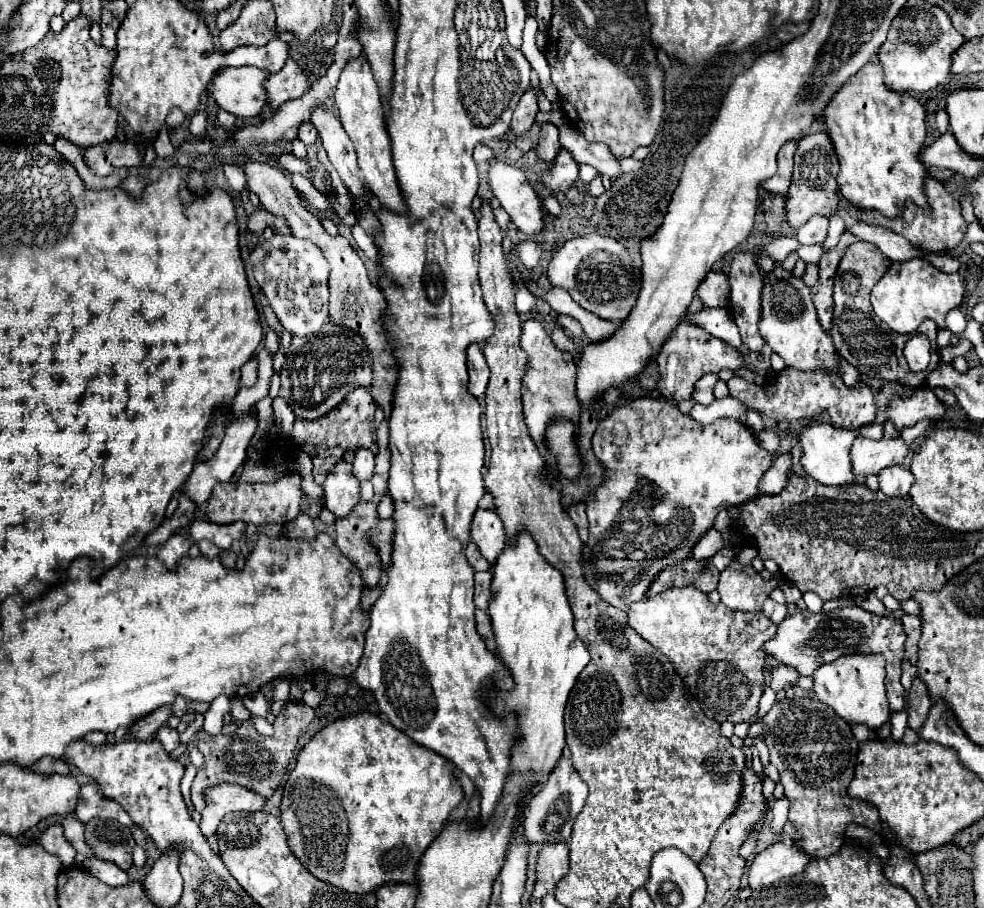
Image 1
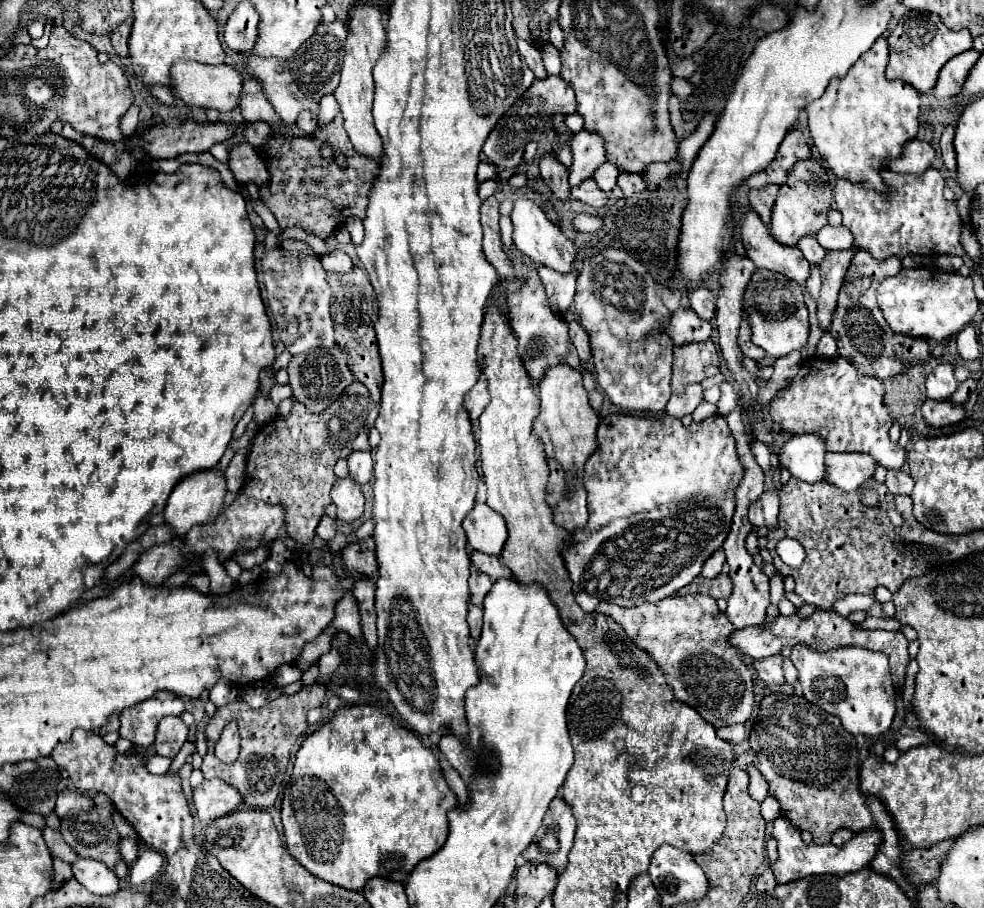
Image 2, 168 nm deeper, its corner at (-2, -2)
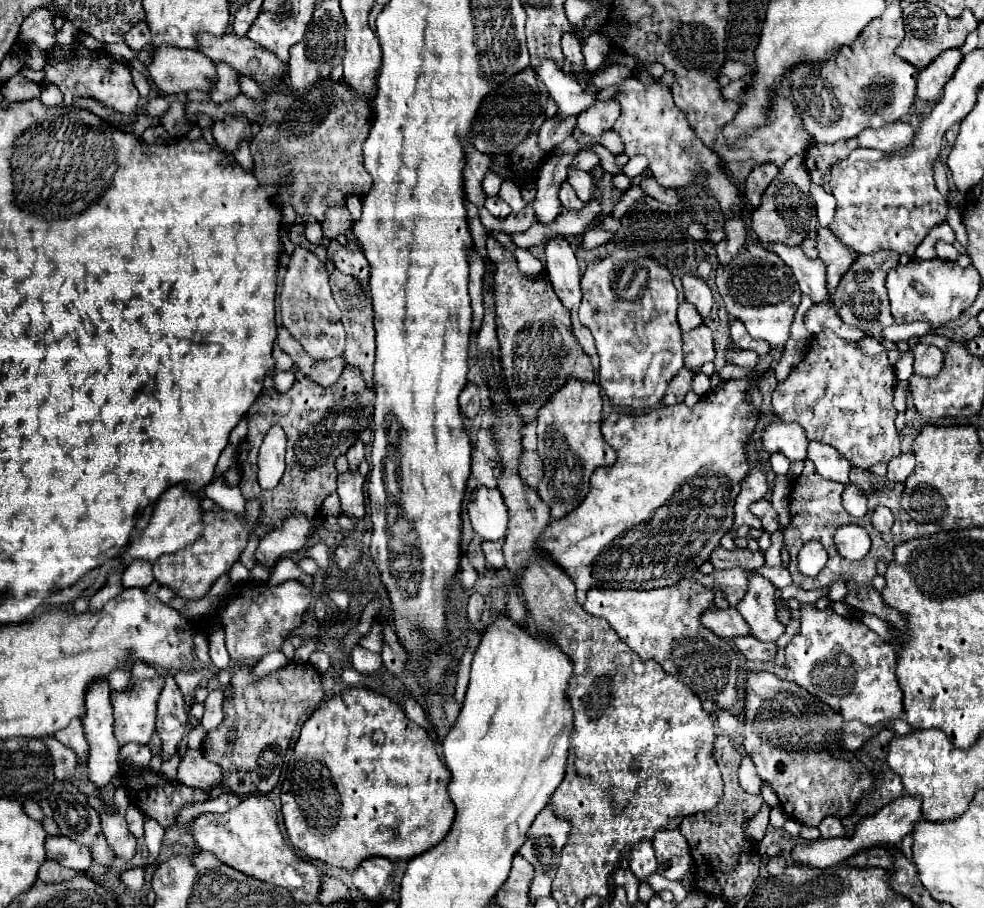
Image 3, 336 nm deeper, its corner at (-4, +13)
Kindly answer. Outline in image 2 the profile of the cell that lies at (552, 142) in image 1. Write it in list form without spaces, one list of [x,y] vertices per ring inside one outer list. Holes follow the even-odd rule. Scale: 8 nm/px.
[[[544,153],[540,159],[540,175],[546,181],[546,185],[550,187],[550,191],[566,201],[570,199],[570,185],[568,185],[568,169],[558,161],[558,157],[554,157],[554,153]]]

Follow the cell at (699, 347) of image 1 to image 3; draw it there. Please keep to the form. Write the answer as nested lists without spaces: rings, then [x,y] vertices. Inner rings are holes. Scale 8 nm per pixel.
[[[698,326],[682,336],[682,352],[684,352],[684,366],[688,370],[698,370],[702,364],[714,360],[714,342],[712,332],[708,326]]]

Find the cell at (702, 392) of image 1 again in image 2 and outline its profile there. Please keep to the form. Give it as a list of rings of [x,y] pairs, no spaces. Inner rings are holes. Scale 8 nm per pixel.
[[[692,385],[692,387],[686,387],[684,393],[680,395],[672,395],[668,405],[666,405],[666,413],[672,415],[672,417],[678,417],[682,419],[684,415],[690,415],[700,403],[704,401],[704,391],[700,385]]]

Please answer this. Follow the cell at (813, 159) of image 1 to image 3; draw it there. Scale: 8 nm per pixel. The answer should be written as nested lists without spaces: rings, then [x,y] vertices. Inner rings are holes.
[[[802,156],[790,158],[774,182],[764,190],[760,206],[752,210],[752,224],[750,230],[756,234],[756,238],[762,244],[786,244],[786,246],[798,246],[806,236],[816,236],[818,230],[818,218],[816,218],[816,204],[808,190],[808,170],[804,166]]]

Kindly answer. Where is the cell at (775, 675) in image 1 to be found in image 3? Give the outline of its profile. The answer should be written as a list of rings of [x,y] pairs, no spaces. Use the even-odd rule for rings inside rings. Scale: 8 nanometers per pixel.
[[[738,636],[734,638],[734,644],[748,660],[772,660],[776,654],[774,642],[760,642],[750,636]]]

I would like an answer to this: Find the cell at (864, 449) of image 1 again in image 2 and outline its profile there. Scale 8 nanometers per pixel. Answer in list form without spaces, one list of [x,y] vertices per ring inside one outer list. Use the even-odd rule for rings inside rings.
[[[828,453],[826,465],[826,481],[848,493],[858,491],[868,479],[872,479],[878,467],[876,459],[868,453]]]

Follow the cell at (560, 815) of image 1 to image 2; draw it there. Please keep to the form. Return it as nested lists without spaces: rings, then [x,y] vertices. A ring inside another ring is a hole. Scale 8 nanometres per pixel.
[[[558,795],[548,807],[536,839],[530,843],[530,847],[524,849],[522,857],[526,861],[550,863],[562,871],[568,863],[566,857],[574,841],[574,831],[576,819],[572,815],[572,807],[564,801],[562,795]]]

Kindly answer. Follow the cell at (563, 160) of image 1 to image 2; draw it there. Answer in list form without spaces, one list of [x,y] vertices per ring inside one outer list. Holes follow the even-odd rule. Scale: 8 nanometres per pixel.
[[[584,129],[572,135],[570,147],[574,157],[570,167],[570,185],[576,187],[582,181],[590,179],[592,173],[606,161],[606,151],[604,151],[604,141],[598,135],[592,135]]]

